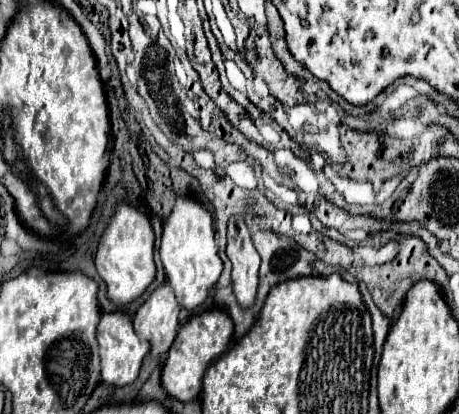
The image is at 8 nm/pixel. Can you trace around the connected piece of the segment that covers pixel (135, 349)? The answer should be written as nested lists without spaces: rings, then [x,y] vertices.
[[[121,311],[103,313],[97,325],[97,341],[99,341],[99,357],[101,357],[101,381],[107,385],[117,385],[117,387],[133,383],[141,369],[143,357],[149,353],[151,345],[137,337],[131,315]]]

